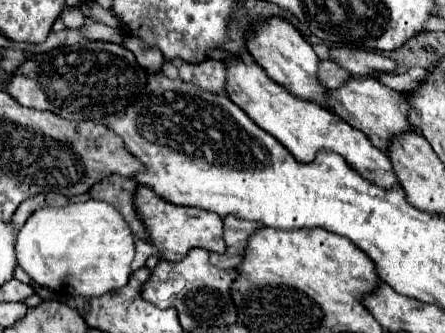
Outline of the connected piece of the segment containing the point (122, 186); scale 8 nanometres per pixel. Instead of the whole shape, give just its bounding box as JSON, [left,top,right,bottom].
[89,174,147,240]

